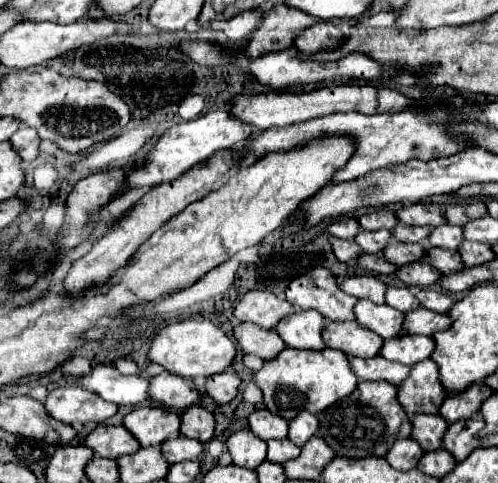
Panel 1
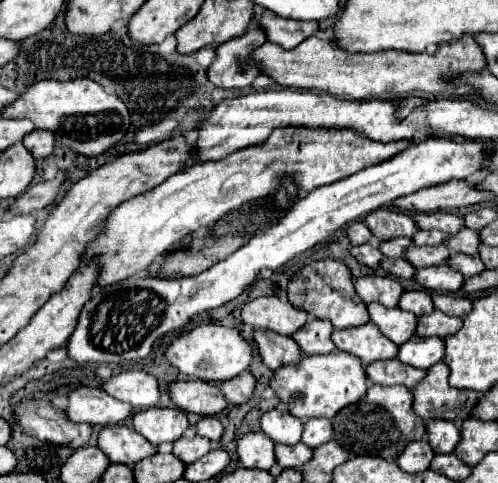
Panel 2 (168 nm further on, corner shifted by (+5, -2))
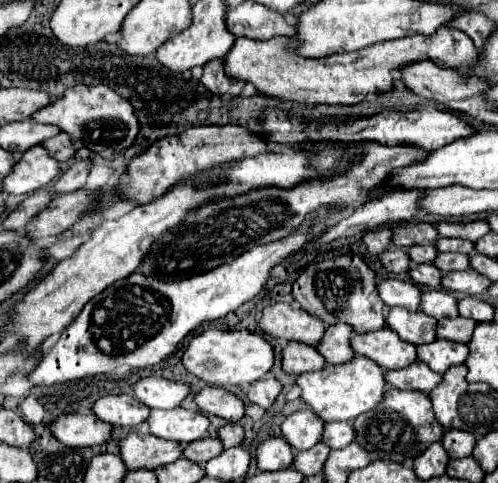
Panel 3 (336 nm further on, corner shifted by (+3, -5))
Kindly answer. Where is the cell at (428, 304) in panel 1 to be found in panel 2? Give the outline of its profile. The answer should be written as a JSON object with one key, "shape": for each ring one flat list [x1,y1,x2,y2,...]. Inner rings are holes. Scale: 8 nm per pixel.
{"shape":[[432,293,436,309,440,309,446,315,456,315,462,317,464,313,472,311,472,299,460,297,460,295,450,295,450,293]]}

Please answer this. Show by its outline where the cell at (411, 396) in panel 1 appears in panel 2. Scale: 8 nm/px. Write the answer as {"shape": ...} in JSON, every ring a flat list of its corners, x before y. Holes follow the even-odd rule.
{"shape":[[444,361,428,369,426,377,412,389,414,411,426,421,448,419,462,425,462,421,472,417,480,395,470,389,450,387,448,373,450,369]]}

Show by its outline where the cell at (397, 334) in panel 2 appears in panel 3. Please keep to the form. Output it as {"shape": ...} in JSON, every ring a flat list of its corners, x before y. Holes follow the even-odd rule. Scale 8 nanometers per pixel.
{"shape":[[390,308,386,314,386,326,394,330,400,340,410,342,414,346,432,342,436,320,426,316,424,312,408,312,406,308]]}

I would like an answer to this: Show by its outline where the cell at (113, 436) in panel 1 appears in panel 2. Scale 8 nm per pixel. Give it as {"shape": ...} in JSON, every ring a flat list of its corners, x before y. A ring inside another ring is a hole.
{"shape":[[126,425,104,427,98,435,98,447,108,453,112,463,124,463,130,467,136,465,136,461,152,457,158,451,156,445]]}

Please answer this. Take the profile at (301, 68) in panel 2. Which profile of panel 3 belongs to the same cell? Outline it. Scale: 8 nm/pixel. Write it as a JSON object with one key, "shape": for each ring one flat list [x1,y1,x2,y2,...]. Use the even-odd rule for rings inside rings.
{"shape":[[450,26,438,28,438,32,434,36,408,36,406,40,390,40,386,44,374,44,374,46,358,50,358,52,346,52,346,54,324,56,324,58,298,56,292,46,298,46,298,42,292,38,286,38,286,36,278,36,278,38,266,40,266,42,236,38,234,46,226,54,226,74,232,78,246,80,246,82,254,84,262,94,268,94,268,96,274,96,280,100,292,100,292,102,302,102,302,104,358,104,358,102,366,100,366,94,380,96,380,94,392,92,394,90,392,72,396,72,408,64,414,64,420,60,430,60,436,66,458,70,458,68,474,66,474,60,478,58,478,52,476,52,470,36,466,36,464,32,450,28]]}

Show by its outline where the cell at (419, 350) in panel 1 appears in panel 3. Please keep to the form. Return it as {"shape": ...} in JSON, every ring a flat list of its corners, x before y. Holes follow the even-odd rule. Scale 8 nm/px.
{"shape":[[434,340,430,344,422,344,416,348,418,362,424,362,430,366,430,370,444,374,446,368,464,364,468,356,466,344,450,342,450,340]]}

